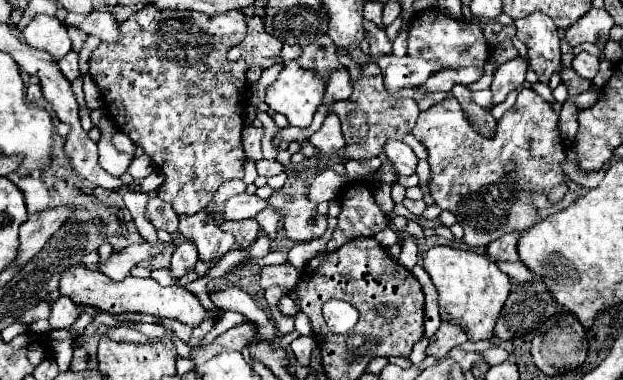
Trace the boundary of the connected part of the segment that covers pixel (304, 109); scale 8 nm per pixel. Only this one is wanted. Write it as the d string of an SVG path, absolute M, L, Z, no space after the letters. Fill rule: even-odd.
M290 61L284 65L278 79L266 89L266 103L272 113L282 113L290 125L294 127L308 127L312 117L322 103L324 97L324 81L318 73L304 69L298 61Z

